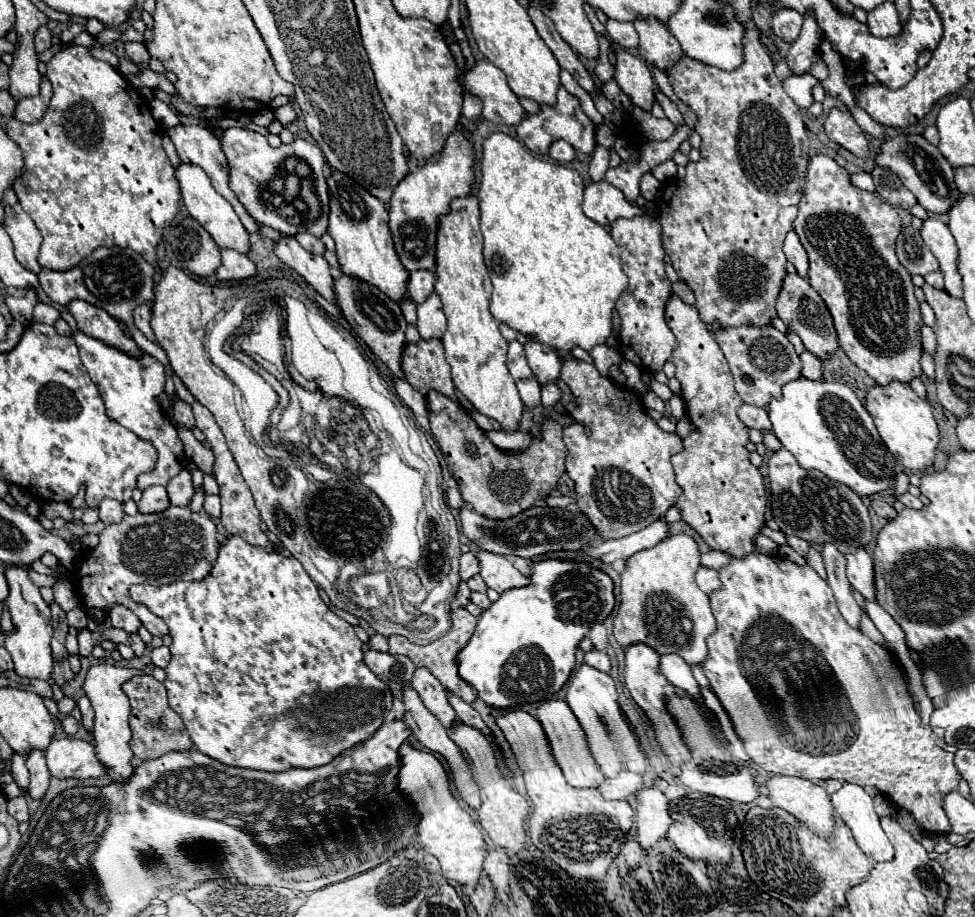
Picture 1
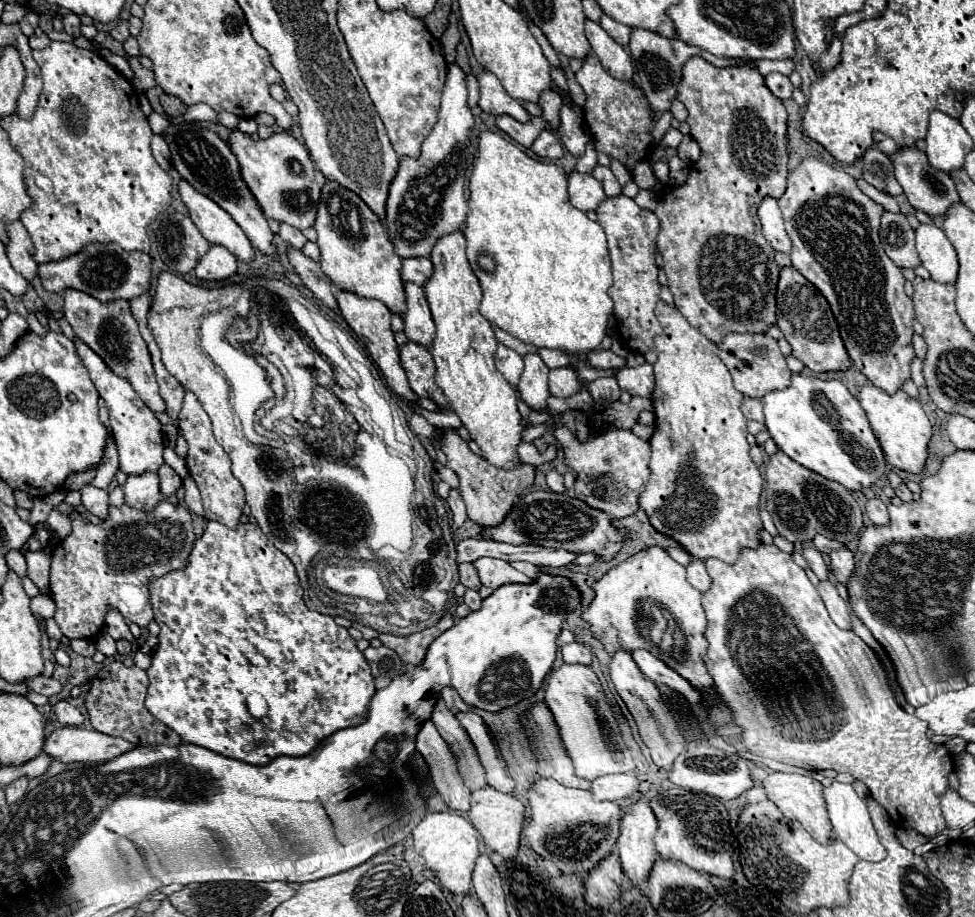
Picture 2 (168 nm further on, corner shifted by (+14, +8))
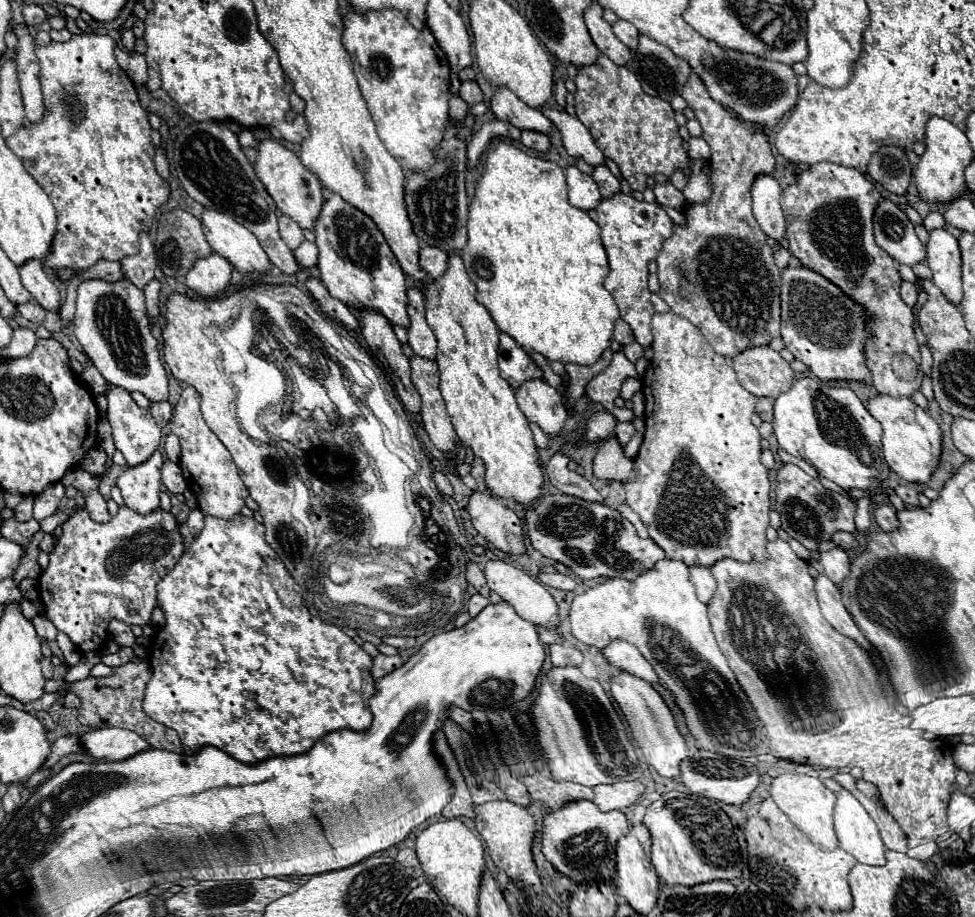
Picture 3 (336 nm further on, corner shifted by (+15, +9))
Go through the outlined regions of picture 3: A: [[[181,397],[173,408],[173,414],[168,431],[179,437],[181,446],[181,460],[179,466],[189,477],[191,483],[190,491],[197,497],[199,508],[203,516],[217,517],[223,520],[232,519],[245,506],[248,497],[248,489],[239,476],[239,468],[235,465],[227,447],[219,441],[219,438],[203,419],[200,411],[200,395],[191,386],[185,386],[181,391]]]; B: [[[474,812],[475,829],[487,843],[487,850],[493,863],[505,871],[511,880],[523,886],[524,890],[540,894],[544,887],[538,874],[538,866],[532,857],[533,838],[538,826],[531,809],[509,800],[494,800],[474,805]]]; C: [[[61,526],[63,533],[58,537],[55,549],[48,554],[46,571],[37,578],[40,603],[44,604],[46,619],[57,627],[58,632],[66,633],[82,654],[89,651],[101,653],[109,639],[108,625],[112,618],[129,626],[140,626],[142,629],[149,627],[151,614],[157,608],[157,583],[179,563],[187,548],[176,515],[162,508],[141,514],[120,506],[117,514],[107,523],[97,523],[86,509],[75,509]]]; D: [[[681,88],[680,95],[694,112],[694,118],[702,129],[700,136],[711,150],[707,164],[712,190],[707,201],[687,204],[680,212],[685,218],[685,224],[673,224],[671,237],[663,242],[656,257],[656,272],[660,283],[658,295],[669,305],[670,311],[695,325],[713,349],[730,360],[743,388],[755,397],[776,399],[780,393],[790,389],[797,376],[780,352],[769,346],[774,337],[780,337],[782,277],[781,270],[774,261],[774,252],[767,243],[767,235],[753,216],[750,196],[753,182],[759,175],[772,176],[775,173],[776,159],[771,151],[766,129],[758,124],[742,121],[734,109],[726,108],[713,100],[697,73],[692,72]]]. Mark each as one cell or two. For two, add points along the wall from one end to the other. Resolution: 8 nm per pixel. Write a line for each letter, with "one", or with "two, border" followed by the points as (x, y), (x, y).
A: one
B: one
C: one
D: two, border (768, 346), (766, 344), (749, 346), (728, 358)

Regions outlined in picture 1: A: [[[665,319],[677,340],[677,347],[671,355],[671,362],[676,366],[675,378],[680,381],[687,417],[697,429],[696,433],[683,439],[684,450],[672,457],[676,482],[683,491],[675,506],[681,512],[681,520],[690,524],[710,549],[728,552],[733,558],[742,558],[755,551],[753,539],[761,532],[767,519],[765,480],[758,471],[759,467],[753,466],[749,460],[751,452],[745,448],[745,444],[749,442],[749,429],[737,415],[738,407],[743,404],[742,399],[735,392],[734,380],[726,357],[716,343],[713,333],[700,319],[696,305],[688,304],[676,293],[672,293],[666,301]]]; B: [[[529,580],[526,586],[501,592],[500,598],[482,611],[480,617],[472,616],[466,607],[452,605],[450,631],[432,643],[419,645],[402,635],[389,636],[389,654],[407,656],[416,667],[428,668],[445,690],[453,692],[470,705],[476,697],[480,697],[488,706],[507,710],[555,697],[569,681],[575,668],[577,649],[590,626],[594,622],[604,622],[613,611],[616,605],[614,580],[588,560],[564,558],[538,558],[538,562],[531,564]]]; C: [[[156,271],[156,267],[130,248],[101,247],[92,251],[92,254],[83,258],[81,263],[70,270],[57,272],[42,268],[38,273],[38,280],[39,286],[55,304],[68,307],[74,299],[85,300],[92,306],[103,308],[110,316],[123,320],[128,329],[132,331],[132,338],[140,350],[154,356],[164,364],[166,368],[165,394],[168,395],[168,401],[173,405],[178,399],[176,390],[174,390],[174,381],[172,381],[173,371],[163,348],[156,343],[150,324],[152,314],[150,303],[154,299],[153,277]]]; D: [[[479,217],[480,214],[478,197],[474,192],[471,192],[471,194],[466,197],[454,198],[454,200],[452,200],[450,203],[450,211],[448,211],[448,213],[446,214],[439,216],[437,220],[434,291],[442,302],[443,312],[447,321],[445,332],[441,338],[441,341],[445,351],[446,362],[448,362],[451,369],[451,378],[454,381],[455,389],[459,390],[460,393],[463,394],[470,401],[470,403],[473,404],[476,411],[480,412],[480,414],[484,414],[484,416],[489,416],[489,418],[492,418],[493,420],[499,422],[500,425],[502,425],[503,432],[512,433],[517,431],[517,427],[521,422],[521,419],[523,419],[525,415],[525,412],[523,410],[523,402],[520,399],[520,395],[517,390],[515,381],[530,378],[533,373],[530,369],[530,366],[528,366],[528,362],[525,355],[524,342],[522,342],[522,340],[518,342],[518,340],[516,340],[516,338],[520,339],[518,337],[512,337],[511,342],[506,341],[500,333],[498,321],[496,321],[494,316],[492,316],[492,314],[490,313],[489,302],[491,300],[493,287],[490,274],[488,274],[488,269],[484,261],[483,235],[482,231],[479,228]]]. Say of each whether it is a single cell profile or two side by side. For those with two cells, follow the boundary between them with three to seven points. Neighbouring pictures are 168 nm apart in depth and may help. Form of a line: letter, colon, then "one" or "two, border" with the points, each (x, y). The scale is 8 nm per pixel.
A: one
B: two, border (477, 617), (469, 640), (456, 656), (459, 675), (474, 689), (477, 696)
C: two, border (149, 304), (147, 302), (140, 303), (132, 311), (132, 320), (133, 325), (155, 343)
D: two, border (509, 342), (506, 353), (506, 366), (514, 381)

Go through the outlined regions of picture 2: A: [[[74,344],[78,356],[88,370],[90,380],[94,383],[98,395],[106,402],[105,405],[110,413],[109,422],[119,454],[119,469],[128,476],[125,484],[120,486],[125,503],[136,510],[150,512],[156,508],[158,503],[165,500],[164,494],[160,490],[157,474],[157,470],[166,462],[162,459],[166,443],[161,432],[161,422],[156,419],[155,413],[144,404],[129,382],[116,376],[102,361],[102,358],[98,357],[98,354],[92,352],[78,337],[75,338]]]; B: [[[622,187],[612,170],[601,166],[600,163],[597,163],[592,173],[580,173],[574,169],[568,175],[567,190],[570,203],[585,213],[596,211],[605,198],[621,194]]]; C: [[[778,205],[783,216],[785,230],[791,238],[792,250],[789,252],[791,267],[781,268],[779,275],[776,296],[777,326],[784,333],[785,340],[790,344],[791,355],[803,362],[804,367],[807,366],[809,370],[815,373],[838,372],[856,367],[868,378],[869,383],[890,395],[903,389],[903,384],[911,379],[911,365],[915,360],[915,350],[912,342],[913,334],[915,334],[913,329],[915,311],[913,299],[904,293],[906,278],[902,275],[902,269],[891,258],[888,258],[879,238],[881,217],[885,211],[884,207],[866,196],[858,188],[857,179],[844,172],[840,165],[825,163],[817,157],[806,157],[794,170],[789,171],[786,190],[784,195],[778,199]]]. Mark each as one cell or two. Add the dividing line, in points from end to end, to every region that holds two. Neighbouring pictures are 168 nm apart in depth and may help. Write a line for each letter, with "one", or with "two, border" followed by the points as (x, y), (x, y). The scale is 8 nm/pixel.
A: two, border (156, 471), (147, 470), (128, 476)
B: two, border (590, 173), (601, 185), (603, 192), (607, 196)
C: two, border (791, 267), (795, 267), (829, 304), (853, 366)

